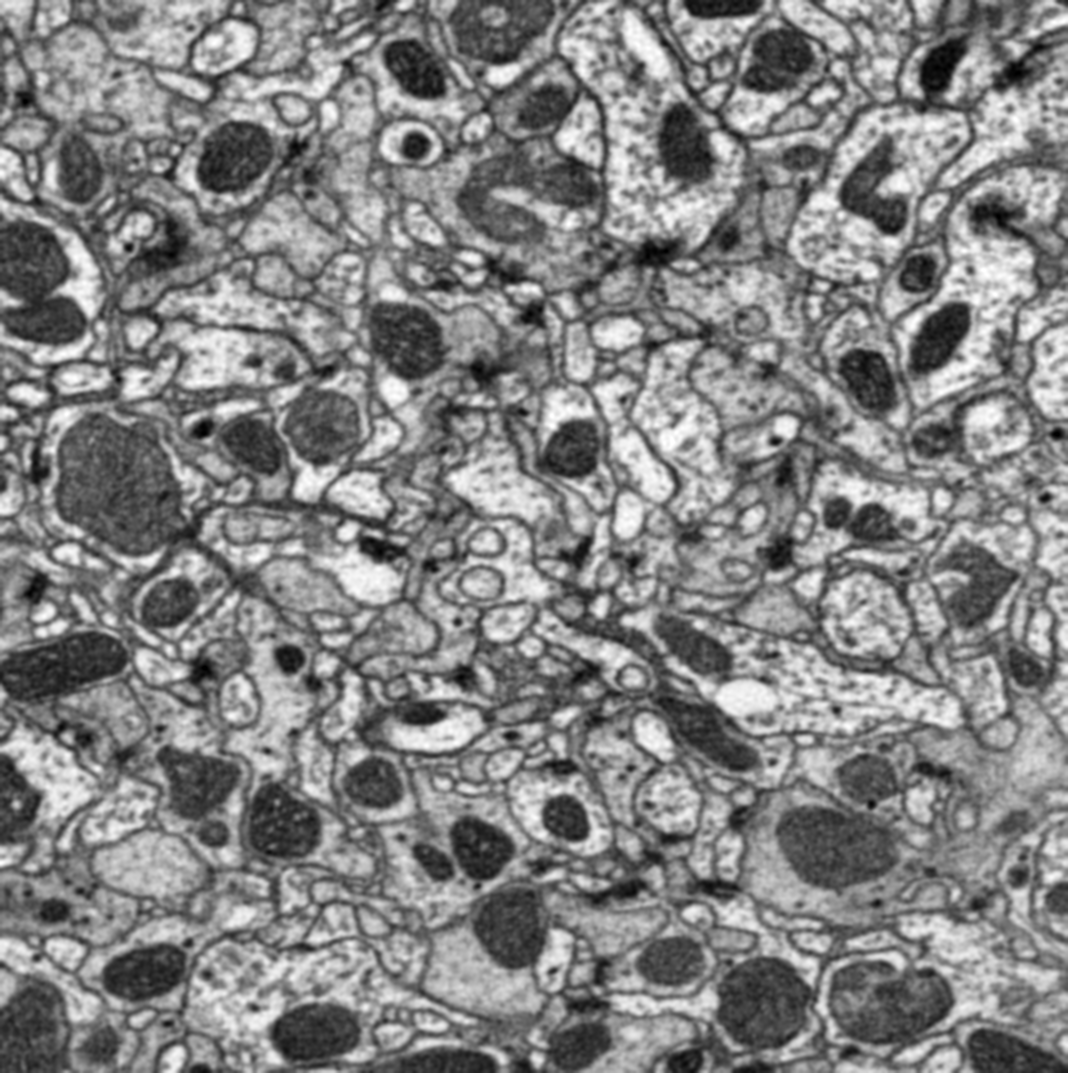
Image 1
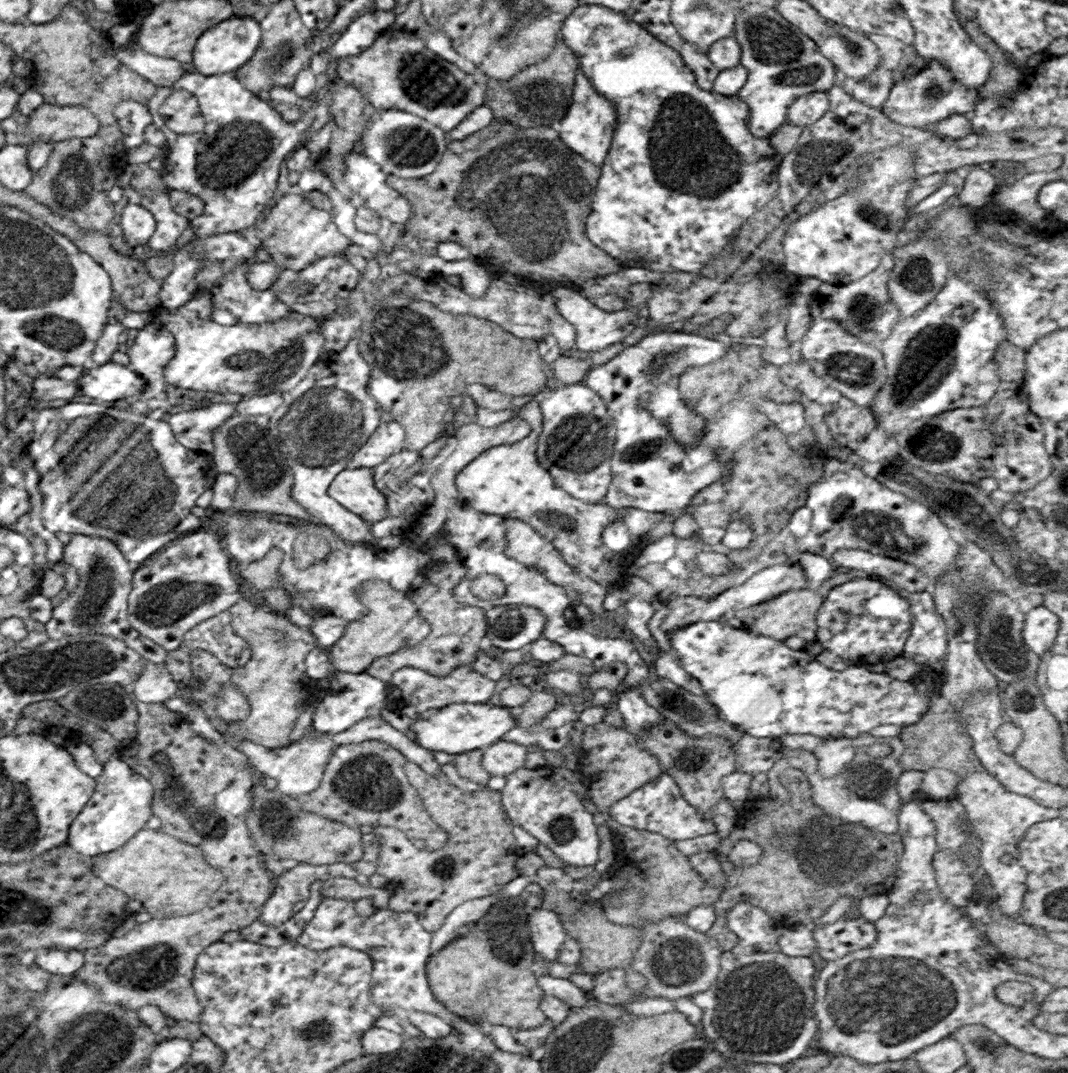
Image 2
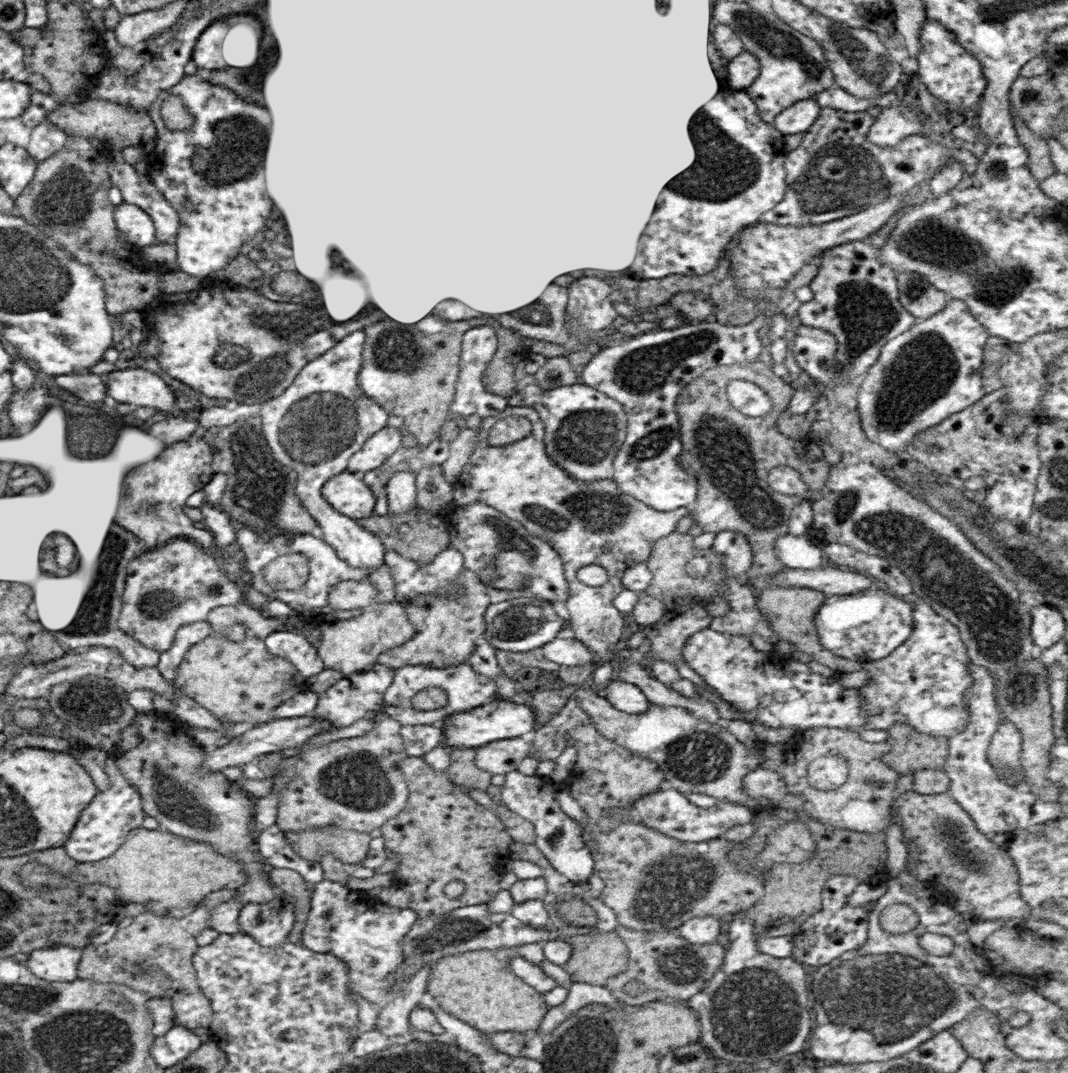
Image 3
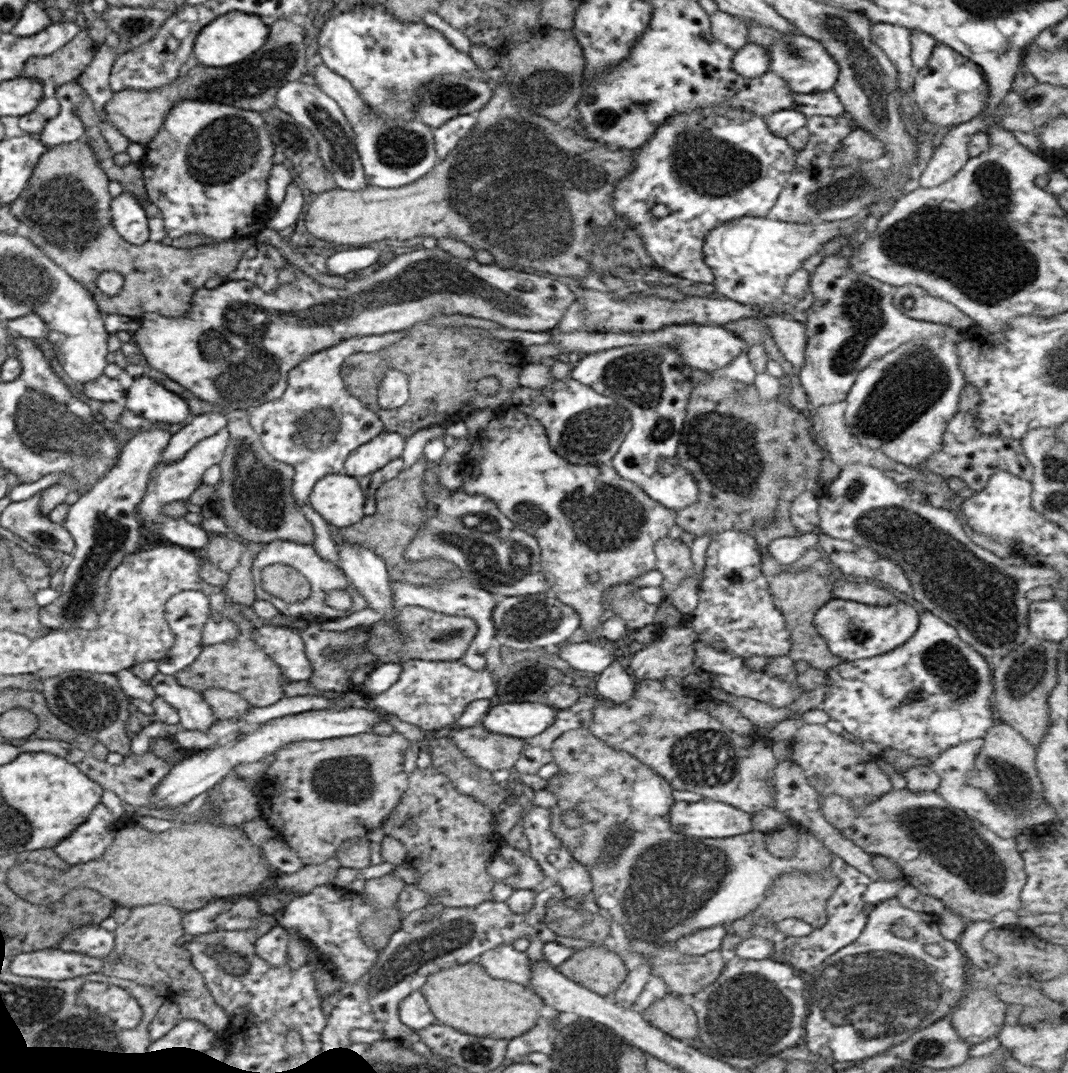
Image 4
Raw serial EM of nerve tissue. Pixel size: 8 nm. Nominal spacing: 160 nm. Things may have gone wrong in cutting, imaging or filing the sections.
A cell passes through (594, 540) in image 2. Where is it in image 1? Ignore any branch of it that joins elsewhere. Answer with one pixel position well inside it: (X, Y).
(489, 478)

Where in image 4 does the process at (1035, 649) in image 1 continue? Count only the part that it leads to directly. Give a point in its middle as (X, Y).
(1047, 621)

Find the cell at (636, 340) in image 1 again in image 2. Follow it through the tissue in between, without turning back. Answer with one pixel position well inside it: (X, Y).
(595, 329)

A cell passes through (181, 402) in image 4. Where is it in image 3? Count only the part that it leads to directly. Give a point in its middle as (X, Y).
(137, 386)

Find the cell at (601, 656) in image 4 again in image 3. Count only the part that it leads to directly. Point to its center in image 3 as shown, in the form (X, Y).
(564, 652)

